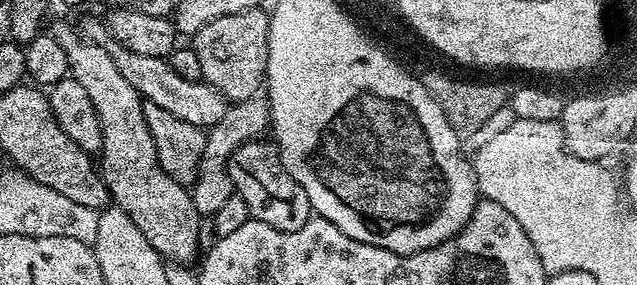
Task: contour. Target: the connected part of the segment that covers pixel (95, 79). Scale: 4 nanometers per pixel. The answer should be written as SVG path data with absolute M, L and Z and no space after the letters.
M57 21L52 27L49 27L49 34L54 37L64 50L66 50L67 65L69 66L69 75L83 85L83 90L87 92L87 97L91 97L91 105L95 105L95 113L99 117L99 125L103 133L101 150L99 152L99 170L101 180L107 185L112 202L131 221L135 221L139 233L151 241L154 249L161 254L161 258L166 261L172 261L174 264L189 265L192 259L198 258L197 246L201 243L201 223L203 217L195 209L195 201L192 194L187 190L186 184L177 183L159 165L159 157L155 149L155 141L151 141L151 129L147 129L147 120L143 118L143 100L141 94L119 73L119 65L111 51L107 51L104 44L94 43L87 40L74 27L65 21Z

